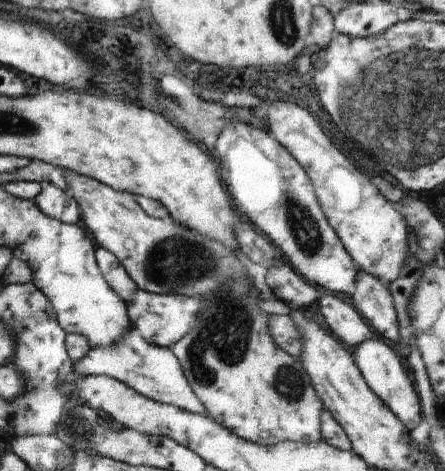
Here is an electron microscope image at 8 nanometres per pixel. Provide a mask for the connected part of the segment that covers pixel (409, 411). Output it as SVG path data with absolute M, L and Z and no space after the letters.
M377 336L357 346L354 360L356 360L356 366L360 368L360 372L363 372L364 380L370 390L388 405L388 408L403 421L409 431L416 428L422 422L422 416L420 416L421 402L418 402L419 396L416 396L414 386L412 386L406 370L402 368L402 360L398 358L398 354L394 354L394 350L388 348L384 342L380 342Z

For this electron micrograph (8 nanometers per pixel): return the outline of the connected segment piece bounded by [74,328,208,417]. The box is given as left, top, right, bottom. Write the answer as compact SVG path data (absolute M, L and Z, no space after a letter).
M131 328L118 342L110 344L105 349L88 349L88 354L82 360L76 361L74 369L81 375L106 375L113 379L131 385L136 392L153 401L174 405L186 412L208 416L203 401L195 395L190 381L183 372L183 367L171 348L155 345Z

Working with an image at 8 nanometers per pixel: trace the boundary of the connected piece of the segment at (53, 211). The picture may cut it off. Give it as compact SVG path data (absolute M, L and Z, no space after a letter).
M44 184L34 201L45 214L54 220L68 224L76 224L80 220L77 200L66 196L64 190L56 185Z

